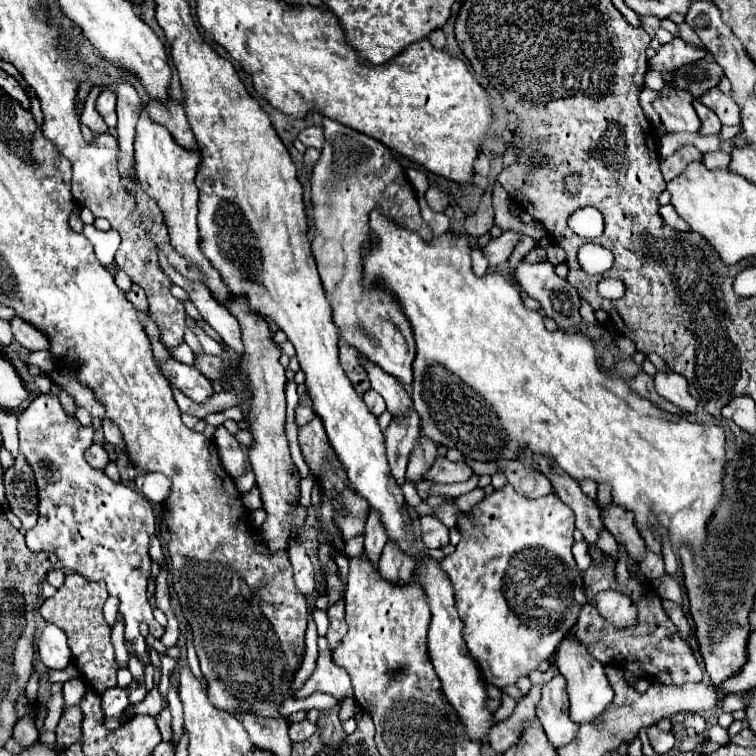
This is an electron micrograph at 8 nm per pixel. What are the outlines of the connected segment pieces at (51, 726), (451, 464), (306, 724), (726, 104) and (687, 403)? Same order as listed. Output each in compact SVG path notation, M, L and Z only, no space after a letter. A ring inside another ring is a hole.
M57 693L51 696L47 706L47 715L44 721L45 730L55 731L58 721L64 709L64 699L62 693Z
M438 455L430 471L424 475L424 479L432 483L458 483L458 481L468 481L470 475L472 469L464 461L450 461Z
M300 721L300 723L292 723L288 727L288 737L292 743L298 743L298 741L306 741L310 735L314 735L316 731L316 725L310 723L310 721Z
M714 87L712 91L706 91L700 97L700 103L704 103L708 109L712 109L722 125L738 125L740 123L740 107L732 101L732 97L724 95L718 87Z
M656 373L654 387L660 397L668 399L676 407L682 407L686 411L696 409L696 401L688 395L688 383L684 377L680 377L676 373Z

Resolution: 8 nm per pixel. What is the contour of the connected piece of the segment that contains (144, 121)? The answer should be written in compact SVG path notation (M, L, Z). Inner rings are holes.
M146 111L140 113L138 125L136 125L136 177L140 181L142 191L152 197L162 215L164 215L164 225L170 235L170 245L184 257L188 263L198 267L202 273L202 283L210 289L210 293L220 301L226 303L230 299L230 289L224 285L218 269L210 265L210 261L204 257L200 249L200 235L198 235L198 225L196 225L196 215L198 215L198 187L194 183L198 165L202 161L200 153L188 151L180 145L174 143L172 135L168 135L166 127L152 123L146 115Z

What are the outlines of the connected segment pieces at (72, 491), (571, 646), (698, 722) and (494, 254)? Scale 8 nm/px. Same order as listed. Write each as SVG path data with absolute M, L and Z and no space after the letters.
M52 385L50 395L36 397L18 415L20 453L30 463L38 487L38 523L26 531L26 545L30 551L56 553L66 569L90 581L104 579L108 595L120 599L118 611L124 615L126 641L136 653L146 653L138 629L140 623L148 625L154 639L164 635L164 627L154 619L152 605L146 599L150 575L148 547L156 531L154 507L136 489L114 483L104 471L96 471L86 463L84 451L94 441L94 427L84 427L74 415L68 415L56 391L58 385Z
M568 633L558 649L554 651L554 665L558 669L558 673L566 679L566 691L570 697L570 719L576 723L590 723L596 715L600 715L608 703L612 703L614 691L606 679L604 667L590 655L590 651L586 649L584 643L580 643L576 639L574 633Z
M687 713L685 715L682 727L687 729L692 727L698 734L705 736L707 734L707 726L704 718L698 713Z
M506 231L506 233L502 233L500 237L490 239L490 243L482 249L482 253L484 253L484 257L488 259L490 265L504 263L504 261L510 257L510 253L512 253L512 249L514 249L514 245L518 243L520 237L522 237L522 233Z

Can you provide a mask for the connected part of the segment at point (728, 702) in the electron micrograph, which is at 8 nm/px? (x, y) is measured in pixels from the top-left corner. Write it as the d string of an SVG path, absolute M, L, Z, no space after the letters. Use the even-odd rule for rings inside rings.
M742 693L726 695L726 697L720 701L720 705L722 705L722 711L726 711L726 713L746 709L746 695L742 695Z

